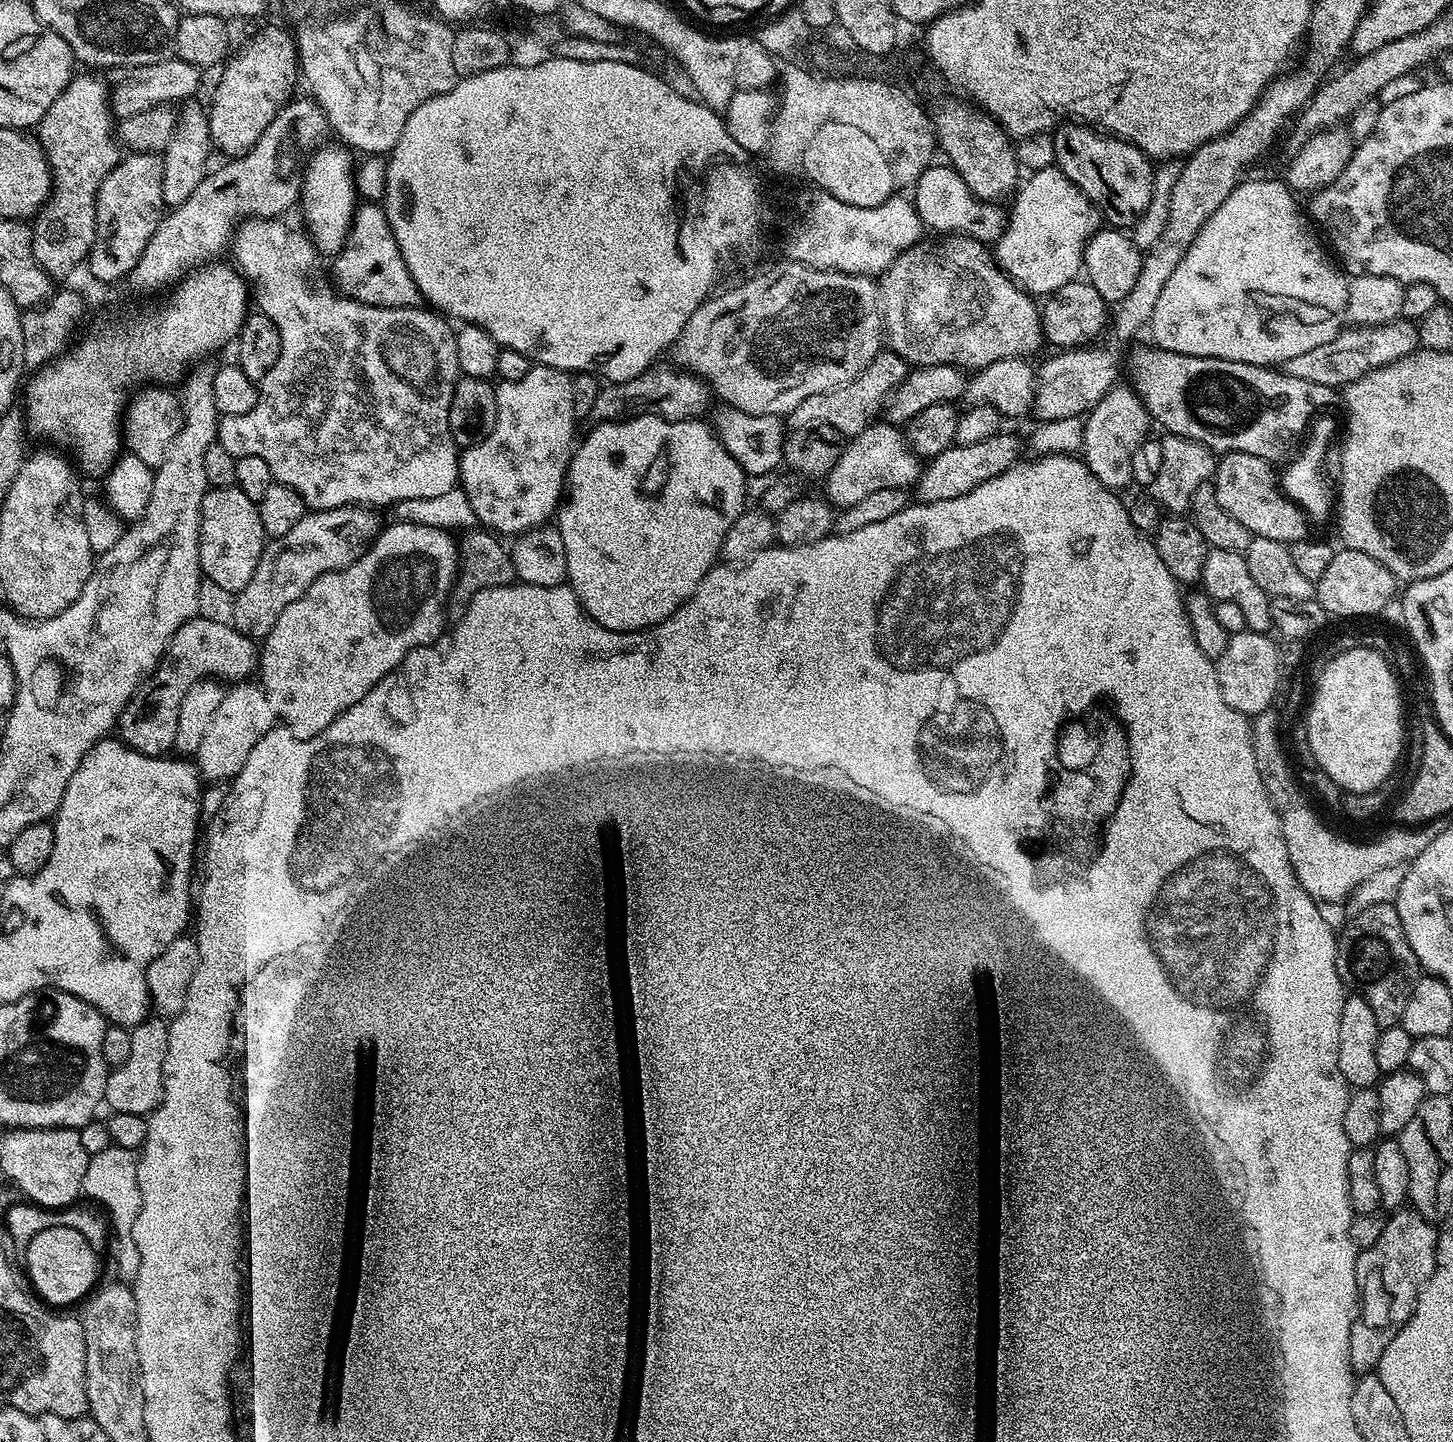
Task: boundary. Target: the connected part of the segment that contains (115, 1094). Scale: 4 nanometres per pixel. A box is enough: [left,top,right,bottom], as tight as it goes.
[103,1018,169,1116]

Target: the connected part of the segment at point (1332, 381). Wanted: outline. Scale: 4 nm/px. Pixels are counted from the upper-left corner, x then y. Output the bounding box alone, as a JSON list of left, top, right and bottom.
[1282,318,1420,390]

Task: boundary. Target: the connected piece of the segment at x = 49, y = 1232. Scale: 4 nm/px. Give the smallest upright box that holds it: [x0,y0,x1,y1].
[22,1228,98,1305]

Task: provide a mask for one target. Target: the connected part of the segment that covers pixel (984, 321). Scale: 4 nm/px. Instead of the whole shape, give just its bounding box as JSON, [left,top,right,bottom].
[879,234,1042,370]

